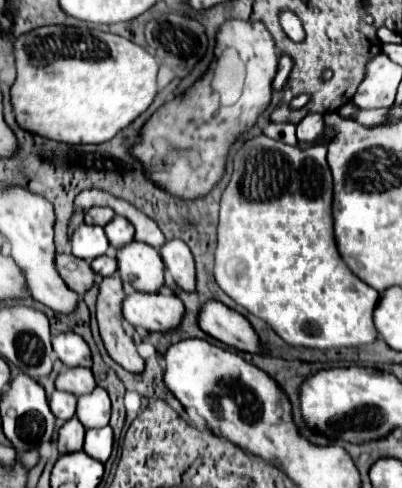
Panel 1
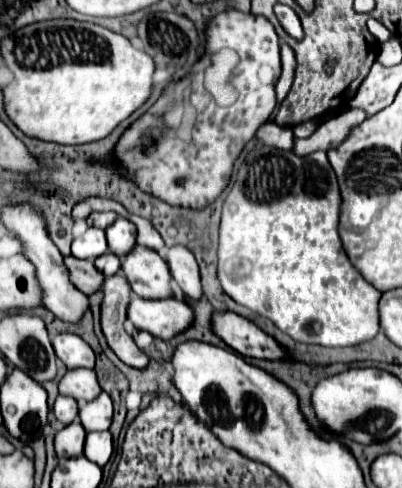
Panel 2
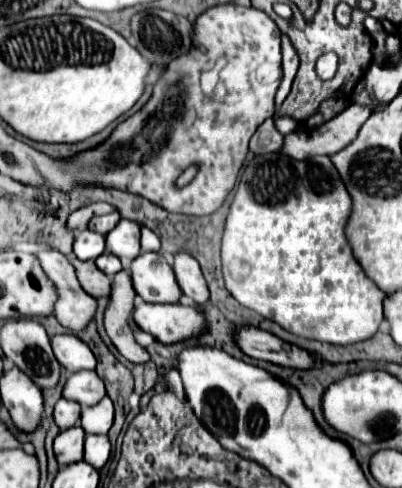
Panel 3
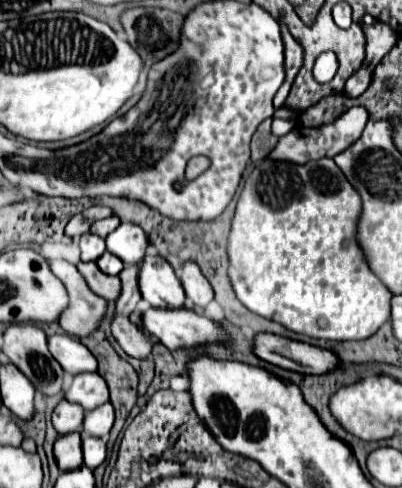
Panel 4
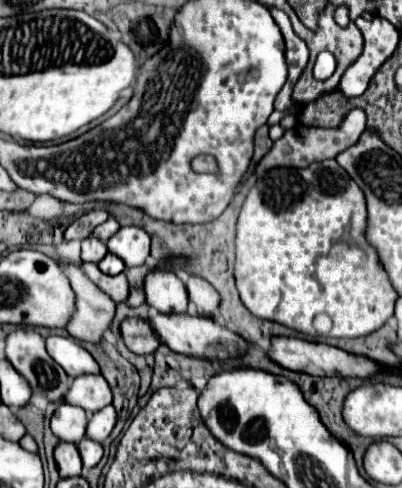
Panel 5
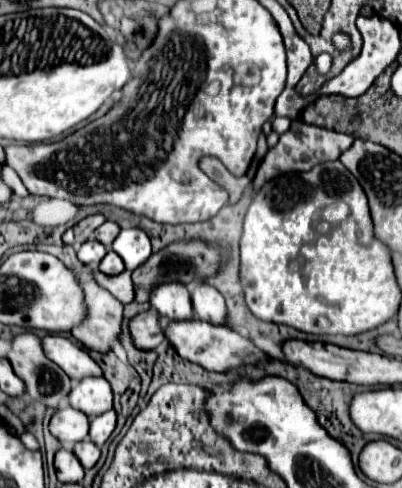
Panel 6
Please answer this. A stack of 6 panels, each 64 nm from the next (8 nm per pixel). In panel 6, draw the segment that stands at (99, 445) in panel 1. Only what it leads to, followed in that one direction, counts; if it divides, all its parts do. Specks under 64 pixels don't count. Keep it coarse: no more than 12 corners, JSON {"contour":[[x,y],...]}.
{"contour":[[88,438],[74,444],[80,464],[86,470],[98,462],[100,448]]}

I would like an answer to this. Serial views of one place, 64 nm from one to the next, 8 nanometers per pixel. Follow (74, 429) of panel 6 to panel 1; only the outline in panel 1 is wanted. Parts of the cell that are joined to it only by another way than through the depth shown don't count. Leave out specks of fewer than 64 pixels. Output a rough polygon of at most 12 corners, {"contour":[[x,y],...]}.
{"contour":[[54,390],[50,410],[58,420],[70,420],[76,412],[76,396]]}

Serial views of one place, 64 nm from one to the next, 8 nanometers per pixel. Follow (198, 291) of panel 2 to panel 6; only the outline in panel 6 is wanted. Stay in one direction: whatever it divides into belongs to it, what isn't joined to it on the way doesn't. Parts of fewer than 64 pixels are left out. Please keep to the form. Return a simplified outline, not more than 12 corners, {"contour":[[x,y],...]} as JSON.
{"contour":[[206,282],[192,286],[200,320],[224,324],[224,296]]}

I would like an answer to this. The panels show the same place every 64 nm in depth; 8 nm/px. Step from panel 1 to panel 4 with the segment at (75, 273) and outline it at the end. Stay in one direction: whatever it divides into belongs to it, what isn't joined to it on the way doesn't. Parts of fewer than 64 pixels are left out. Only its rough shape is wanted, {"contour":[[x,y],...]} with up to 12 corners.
{"contour":[[78,262],[88,288],[104,300],[120,294],[118,276],[100,272],[96,262]]}

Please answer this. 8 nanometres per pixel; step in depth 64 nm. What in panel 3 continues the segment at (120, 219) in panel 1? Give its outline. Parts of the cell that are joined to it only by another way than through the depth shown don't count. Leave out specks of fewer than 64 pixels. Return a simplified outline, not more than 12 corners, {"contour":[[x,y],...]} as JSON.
{"contour":[[122,218],[106,234],[106,250],[122,266],[140,252],[140,226]]}

